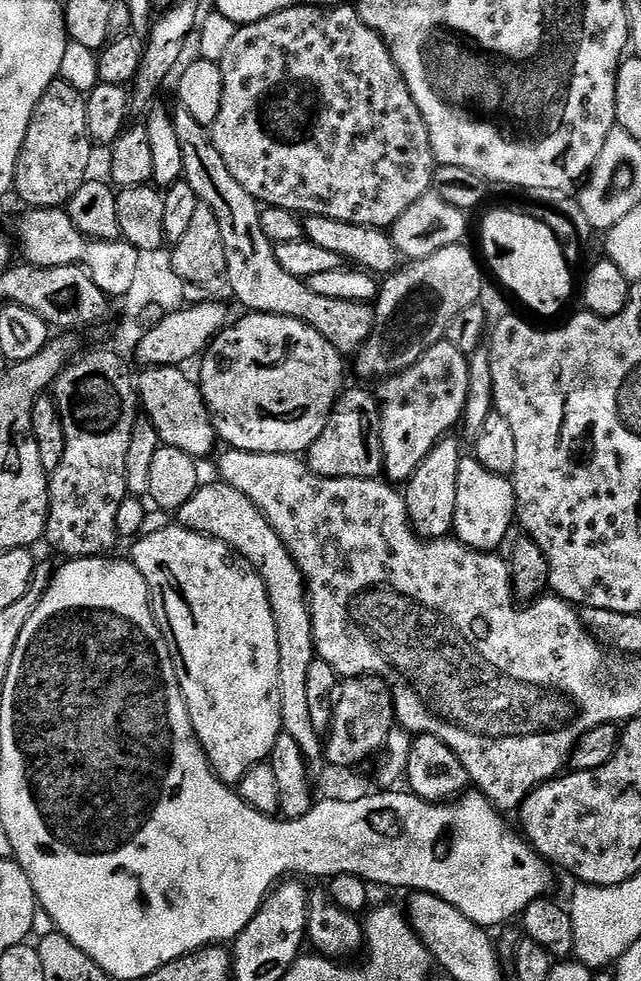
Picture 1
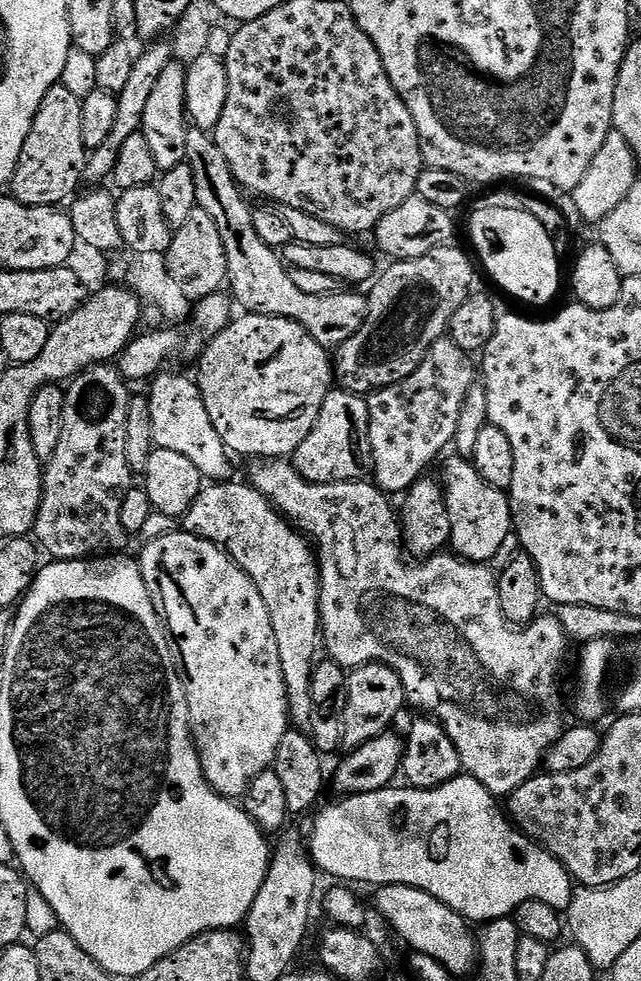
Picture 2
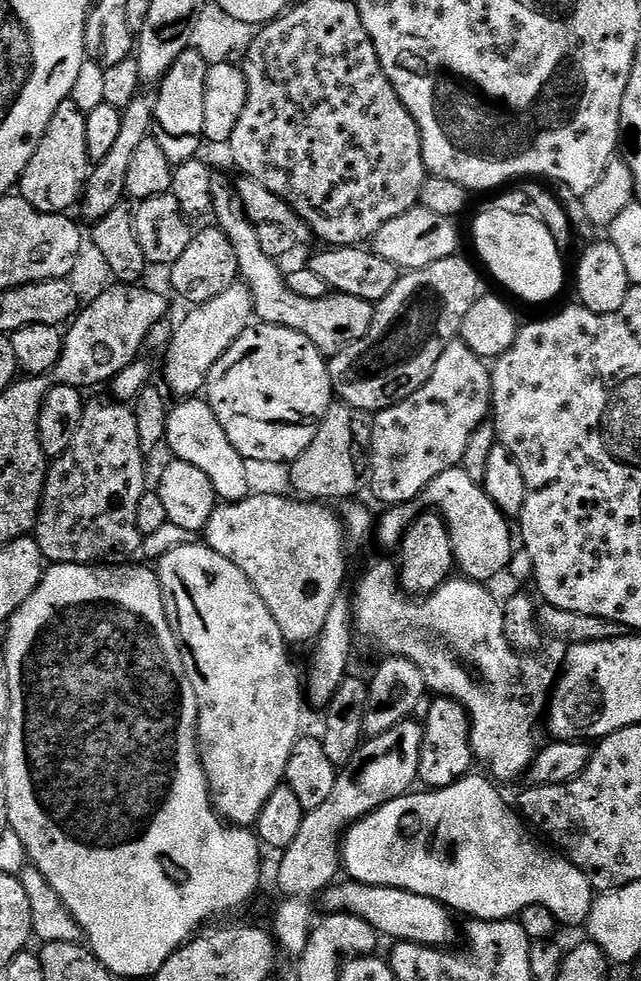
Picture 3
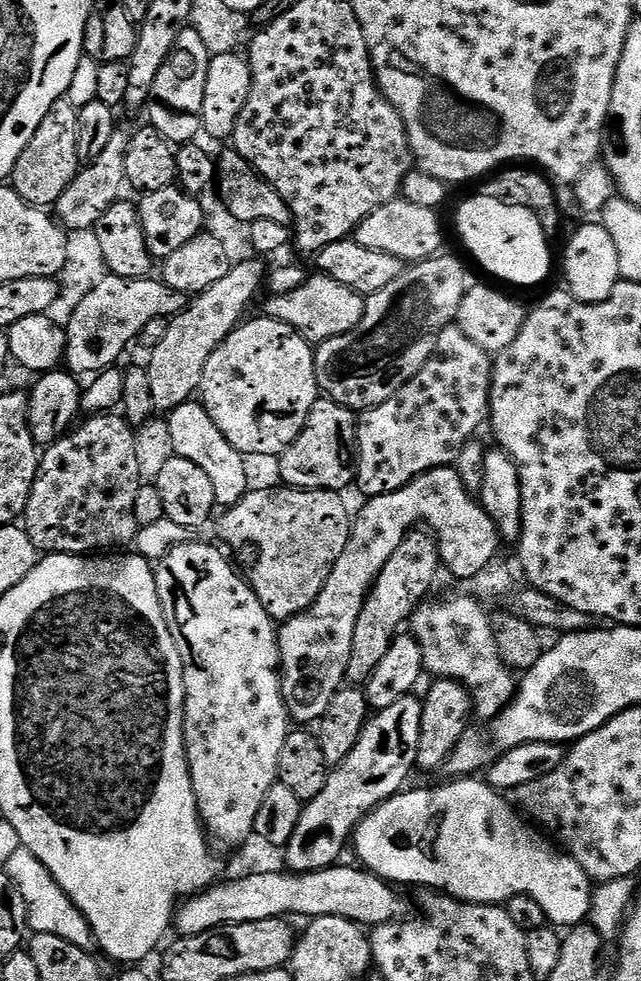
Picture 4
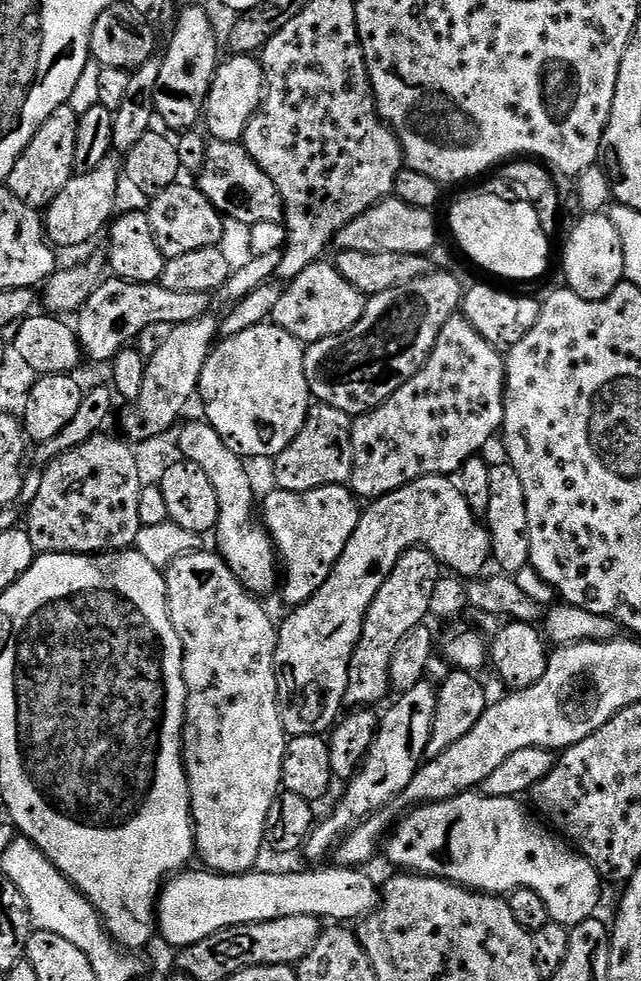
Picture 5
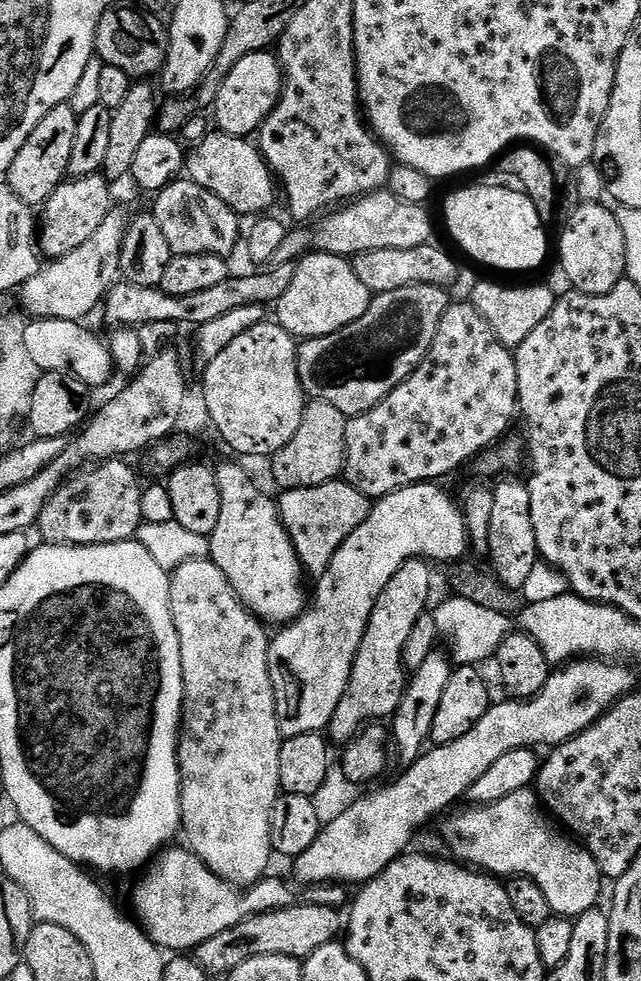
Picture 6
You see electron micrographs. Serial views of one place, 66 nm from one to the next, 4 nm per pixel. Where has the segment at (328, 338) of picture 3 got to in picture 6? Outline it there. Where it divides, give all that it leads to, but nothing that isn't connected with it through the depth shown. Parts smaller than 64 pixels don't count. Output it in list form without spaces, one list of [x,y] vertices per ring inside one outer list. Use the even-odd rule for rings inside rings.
[[[313,250],[301,256],[296,264],[294,278],[290,281],[290,286],[286,286],[286,294],[282,294],[282,298],[274,305],[274,311],[276,311],[274,320],[292,337],[299,338],[301,341],[322,338],[326,334],[334,334],[350,326],[350,322],[358,322],[358,318],[362,318],[362,314],[370,310],[373,295],[373,292],[366,290],[366,286],[362,286],[358,274],[354,274],[351,259]]]

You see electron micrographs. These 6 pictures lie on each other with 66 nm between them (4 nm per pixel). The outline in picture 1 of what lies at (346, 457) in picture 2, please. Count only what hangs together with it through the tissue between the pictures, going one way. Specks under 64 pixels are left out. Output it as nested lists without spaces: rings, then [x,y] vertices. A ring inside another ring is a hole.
[[[352,388],[341,391],[340,399],[336,407],[328,415],[326,426],[322,434],[306,453],[306,463],[314,474],[326,478],[362,478],[363,480],[375,480],[384,470],[384,451],[382,450],[382,438],[380,437],[380,405],[375,395],[371,396],[364,388]]]

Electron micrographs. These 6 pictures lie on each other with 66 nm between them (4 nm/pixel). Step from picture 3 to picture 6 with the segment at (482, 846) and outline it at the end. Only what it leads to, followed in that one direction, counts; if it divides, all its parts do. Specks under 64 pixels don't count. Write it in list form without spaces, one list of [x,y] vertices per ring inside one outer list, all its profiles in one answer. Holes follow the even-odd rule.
[[[531,787],[493,804],[468,806],[465,812],[455,812],[444,824],[444,844],[453,861],[497,878],[530,878],[542,886],[542,894],[546,894],[546,902],[550,902],[557,917],[579,918],[595,909],[592,907],[600,900],[602,883],[598,862],[594,862],[587,848],[548,825],[549,817],[542,811],[541,801]]]

